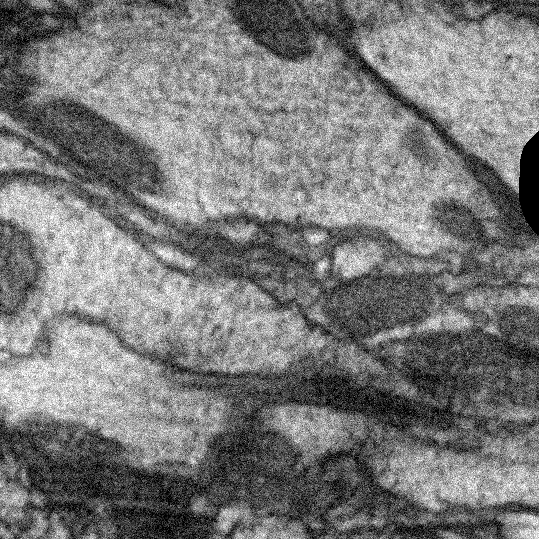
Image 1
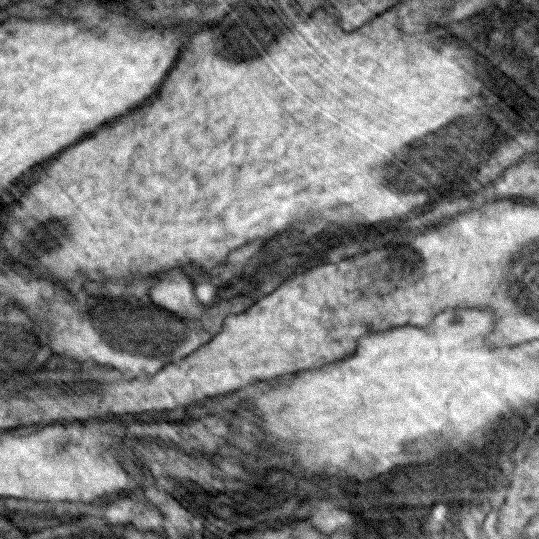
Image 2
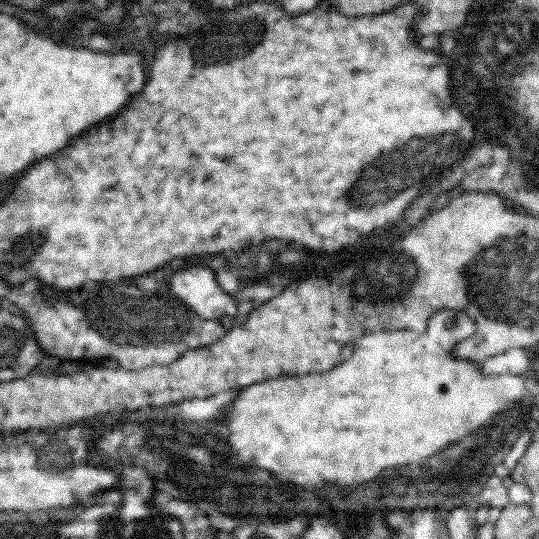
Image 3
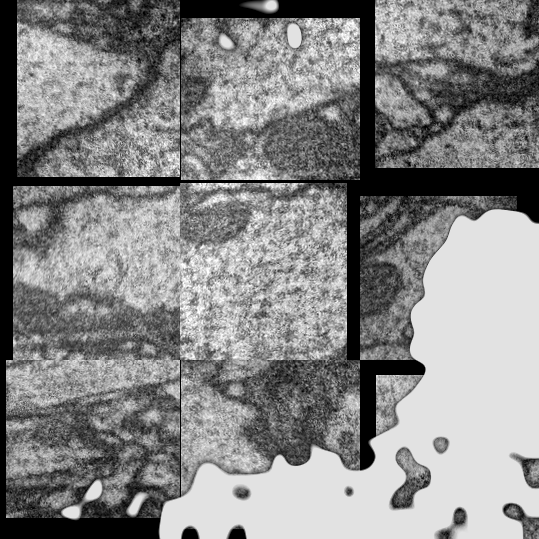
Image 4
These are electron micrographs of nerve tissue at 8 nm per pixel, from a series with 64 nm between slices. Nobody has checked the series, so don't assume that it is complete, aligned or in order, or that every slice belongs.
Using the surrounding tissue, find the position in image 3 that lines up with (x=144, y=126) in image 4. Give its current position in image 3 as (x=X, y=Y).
(x=126, y=137)

